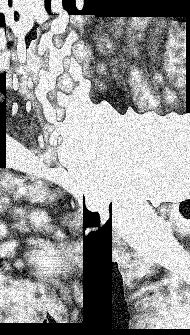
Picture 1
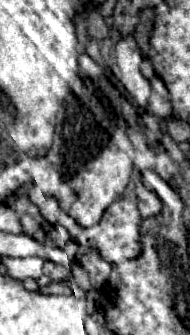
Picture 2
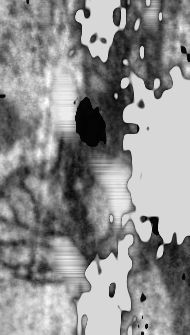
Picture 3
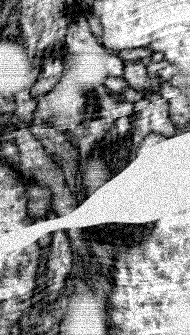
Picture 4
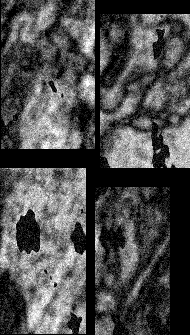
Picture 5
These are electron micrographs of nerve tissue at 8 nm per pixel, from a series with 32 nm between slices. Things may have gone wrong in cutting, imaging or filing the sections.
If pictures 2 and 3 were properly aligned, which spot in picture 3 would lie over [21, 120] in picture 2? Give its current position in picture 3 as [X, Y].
[28, 134]

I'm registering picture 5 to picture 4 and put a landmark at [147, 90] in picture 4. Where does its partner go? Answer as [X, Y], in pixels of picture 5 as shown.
[169, 81]

